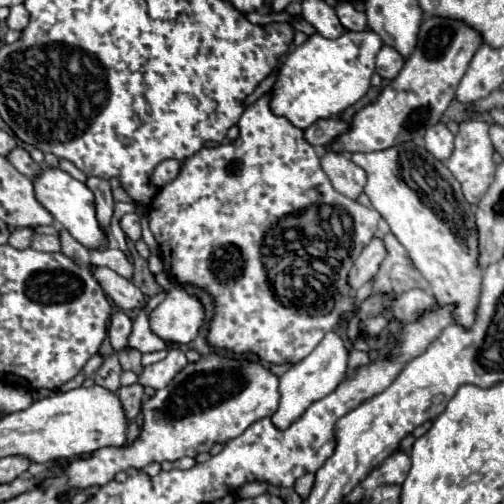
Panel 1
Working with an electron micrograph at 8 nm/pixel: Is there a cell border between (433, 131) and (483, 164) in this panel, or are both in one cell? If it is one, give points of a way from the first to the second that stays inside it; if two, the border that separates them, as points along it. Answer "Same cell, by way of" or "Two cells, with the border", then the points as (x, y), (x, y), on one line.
Two cells, with the border (443, 161), (446, 161), (452, 155), (454, 149), (453, 141), (455, 135)

